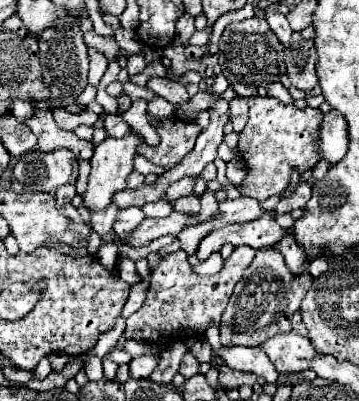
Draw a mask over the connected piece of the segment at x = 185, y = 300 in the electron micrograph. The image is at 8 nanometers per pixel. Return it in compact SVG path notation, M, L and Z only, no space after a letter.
M237 247L233 255L225 261L223 271L213 277L201 277L193 273L191 265L187 263L185 251L169 253L161 259L157 269L151 273L151 287L147 291L147 299L143 307L127 317L125 337L137 339L145 343L159 343L169 347L175 341L187 341L193 337L193 333L199 333L197 337L203 337L203 331L215 321L219 323L229 293L233 293L233 287L241 279L241 273L251 265L255 257L255 249L251 247Z

